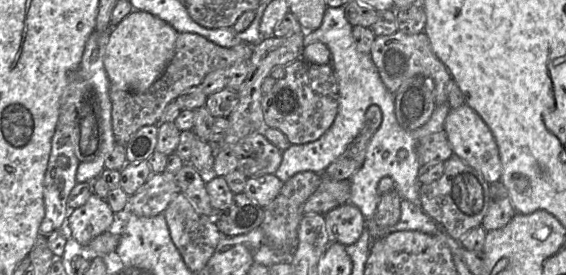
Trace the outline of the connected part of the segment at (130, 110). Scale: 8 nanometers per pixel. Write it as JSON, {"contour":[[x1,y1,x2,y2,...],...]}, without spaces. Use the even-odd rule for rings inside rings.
{"contour":[[178,33,173,58,161,77,146,91,133,93,110,87,112,130,117,145,126,146,134,134,144,126,159,125,168,104,176,100,186,90,200,86,209,73,220,69,227,70,236,63,249,61,254,45,256,44,241,42,234,47,225,48,198,34]]}

